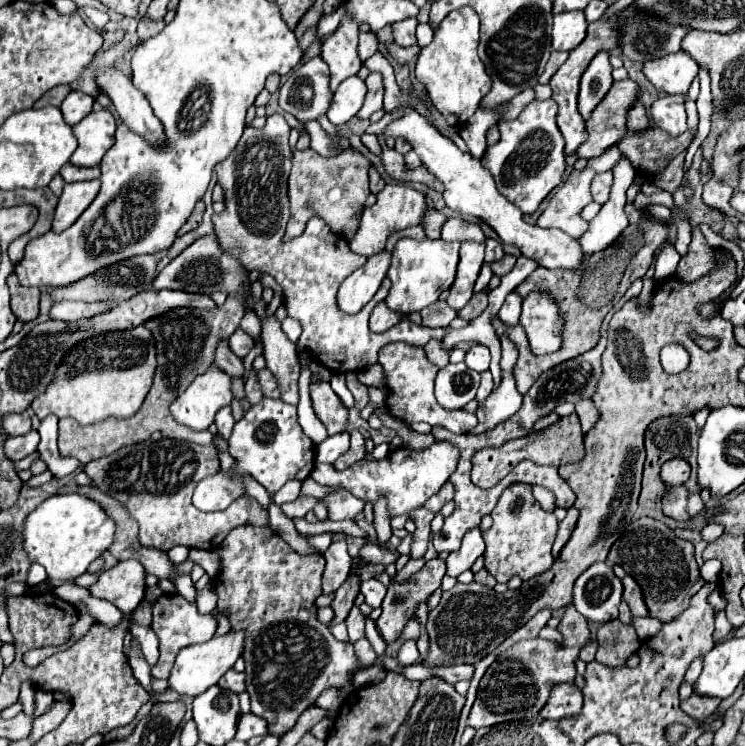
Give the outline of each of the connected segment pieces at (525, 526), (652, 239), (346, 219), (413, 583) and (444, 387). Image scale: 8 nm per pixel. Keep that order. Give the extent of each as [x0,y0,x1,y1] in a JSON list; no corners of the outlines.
[[483,483,557,583],[491,219,667,395],[287,149,369,239],[377,559,445,641],[435,363,479,409]]

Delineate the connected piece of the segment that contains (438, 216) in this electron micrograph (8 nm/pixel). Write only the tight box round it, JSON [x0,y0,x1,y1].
[421,209,447,239]

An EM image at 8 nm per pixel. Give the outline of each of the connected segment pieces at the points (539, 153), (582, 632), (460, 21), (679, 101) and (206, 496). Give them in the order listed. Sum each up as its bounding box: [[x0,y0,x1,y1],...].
[[481,99,565,213],[467,605,591,729],[415,7,491,127],[651,95,687,137],[193,473,243,511]]

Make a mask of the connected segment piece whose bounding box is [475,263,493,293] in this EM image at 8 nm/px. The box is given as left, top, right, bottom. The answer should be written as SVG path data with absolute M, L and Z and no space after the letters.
M485 263L485 265L481 267L479 279L477 279L477 283L475 283L475 293L477 293L477 291L481 291L481 289L485 289L485 287L489 285L491 277L493 277L493 271L491 271L491 263Z

